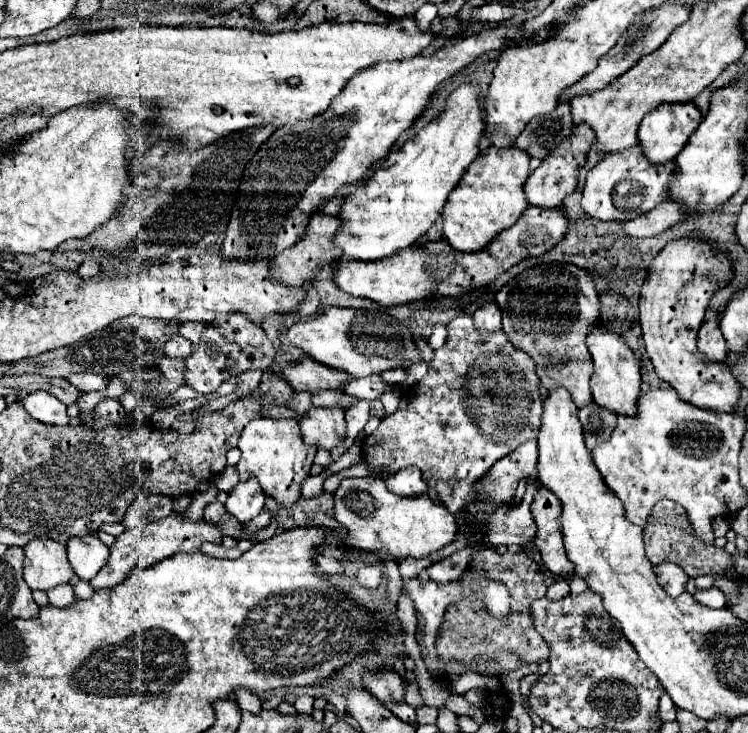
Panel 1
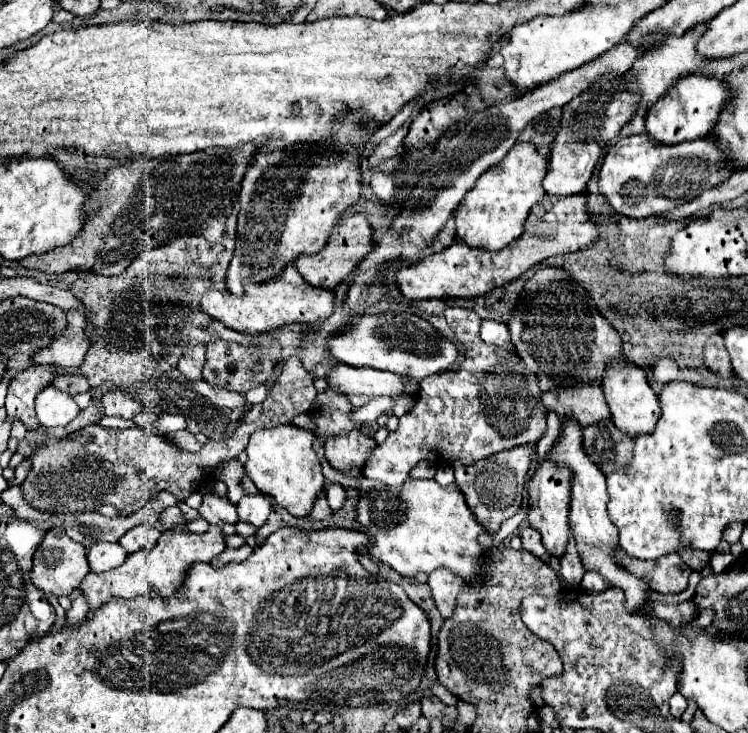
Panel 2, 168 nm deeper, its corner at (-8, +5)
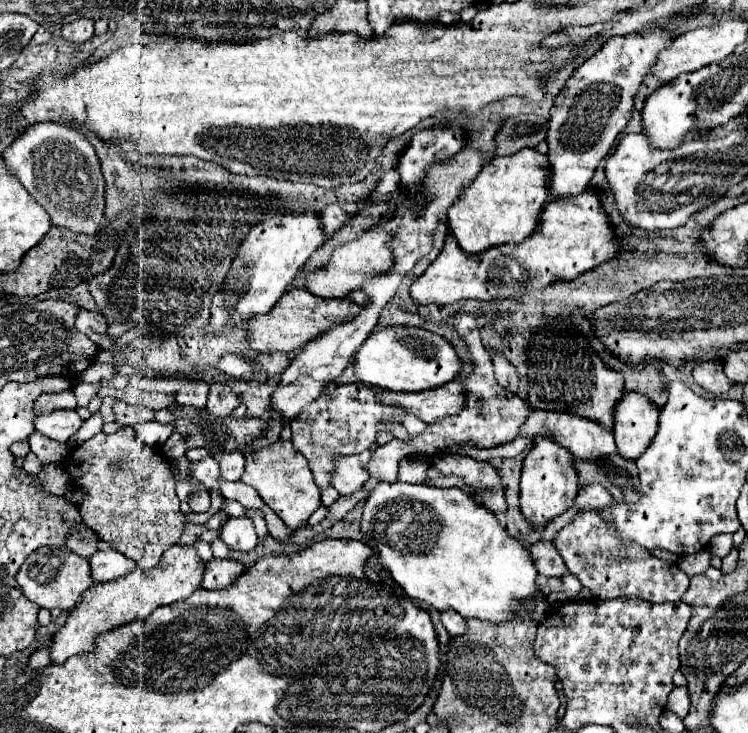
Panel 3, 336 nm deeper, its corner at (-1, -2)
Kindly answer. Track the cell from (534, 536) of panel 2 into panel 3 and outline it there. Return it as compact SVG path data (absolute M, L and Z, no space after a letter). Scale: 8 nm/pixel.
M539 540L535 544L531 544L531 548L527 548L529 554L531 554L531 560L537 568L537 572L545 578L549 576L565 576L567 574L567 566L565 562L561 560L561 554L557 552L557 548L553 548L551 542L545 542L545 540Z

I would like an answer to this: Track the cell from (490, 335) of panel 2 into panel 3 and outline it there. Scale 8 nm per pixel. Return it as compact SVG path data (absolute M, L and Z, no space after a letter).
M487 348L489 354L491 354L491 360L493 360L493 368L495 368L495 378L497 382L511 390L513 394L517 394L517 384L519 384L519 376L515 372L515 368L511 366L511 362L499 352L499 350L493 350L493 348Z

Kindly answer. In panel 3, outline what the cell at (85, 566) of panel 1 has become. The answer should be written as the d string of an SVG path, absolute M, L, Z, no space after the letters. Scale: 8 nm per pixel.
M115 550L95 552L89 558L89 564L91 564L91 578L95 582L117 580L117 578L125 576L135 566L133 560L129 560L127 556L123 556L121 552L115 552Z

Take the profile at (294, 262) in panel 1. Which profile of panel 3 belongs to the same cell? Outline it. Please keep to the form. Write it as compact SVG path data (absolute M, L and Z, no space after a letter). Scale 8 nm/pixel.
M377 226L377 228L371 228L371 230L363 232L359 238L335 248L327 266L317 268L313 272L307 272L305 288L311 294L321 296L321 298L345 298L349 292L359 290L365 276L387 272L391 268L393 258L391 258L391 252L385 246L387 240L389 240L389 234L383 228Z

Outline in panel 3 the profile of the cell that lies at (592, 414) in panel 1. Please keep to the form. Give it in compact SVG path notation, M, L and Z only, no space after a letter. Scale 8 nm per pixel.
M621 454L605 456L599 460L577 460L573 458L579 486L601 484L611 492L613 498L623 502L635 502L639 498L637 466L625 460Z

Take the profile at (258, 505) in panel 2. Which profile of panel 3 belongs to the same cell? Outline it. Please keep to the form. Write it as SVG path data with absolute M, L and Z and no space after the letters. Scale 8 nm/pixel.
M241 516L241 518L229 518L225 526L221 528L221 540L229 544L233 550L251 550L257 546L257 532L251 522L251 518Z

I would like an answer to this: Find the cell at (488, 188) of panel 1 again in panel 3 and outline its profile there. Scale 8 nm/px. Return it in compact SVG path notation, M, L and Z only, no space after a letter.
M523 148L513 156L495 156L477 174L475 182L461 194L459 202L449 208L447 222L449 222L451 236L469 254L481 254L493 246L525 240L529 232L533 232L533 228L537 226L539 214L545 208L545 202L549 202L547 180L549 180L549 160L545 154L539 154L535 148Z

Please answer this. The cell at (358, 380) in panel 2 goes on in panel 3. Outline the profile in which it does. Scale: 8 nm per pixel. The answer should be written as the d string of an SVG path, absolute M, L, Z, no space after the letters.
M457 380L425 392L401 394L401 392L385 392L381 388L373 388L373 394L379 404L413 412L417 418L421 418L427 424L457 414L459 408L463 406L463 384Z

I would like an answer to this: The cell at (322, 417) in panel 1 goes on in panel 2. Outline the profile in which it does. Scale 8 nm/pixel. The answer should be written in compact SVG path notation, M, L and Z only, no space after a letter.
M360 431L346 433L344 437L332 437L332 441L324 443L326 459L336 471L362 469L374 449L376 441Z

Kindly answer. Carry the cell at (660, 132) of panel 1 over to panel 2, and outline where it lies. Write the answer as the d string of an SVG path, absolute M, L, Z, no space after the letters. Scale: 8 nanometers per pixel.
M692 73L686 77L680 77L658 101L652 105L646 113L646 131L652 139L660 143L682 143L682 141L694 141L700 137L706 137L718 123L720 111L730 101L732 93L726 85L724 77L706 77L700 73Z

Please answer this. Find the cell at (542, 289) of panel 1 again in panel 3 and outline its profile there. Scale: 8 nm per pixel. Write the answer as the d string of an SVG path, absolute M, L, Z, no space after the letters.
M563 318L549 322L549 328L537 328L531 334L525 350L531 408L571 412L613 428L613 406L623 394L623 374L601 360L575 324Z

